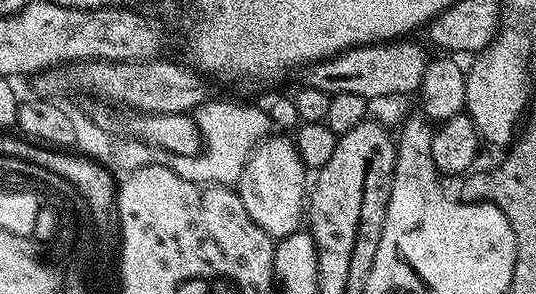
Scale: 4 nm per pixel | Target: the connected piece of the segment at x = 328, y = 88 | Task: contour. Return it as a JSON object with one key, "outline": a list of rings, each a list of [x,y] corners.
{"outline":[[[400,39],[395,43],[373,43],[360,45],[357,49],[348,49],[344,53],[336,53],[324,61],[315,61],[303,70],[303,84],[310,89],[317,89],[326,94],[341,93],[342,95],[362,95],[369,99],[375,97],[396,97],[399,93],[415,94],[419,90],[422,79],[426,75],[426,67],[430,54],[419,45],[416,39]]]}

